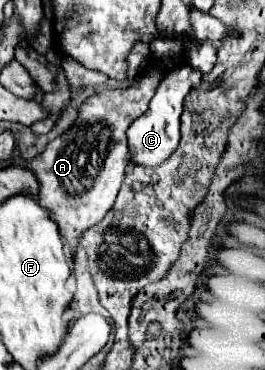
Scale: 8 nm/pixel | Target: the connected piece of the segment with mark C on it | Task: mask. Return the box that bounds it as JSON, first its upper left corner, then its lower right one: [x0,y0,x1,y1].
[126,63,192,167]

